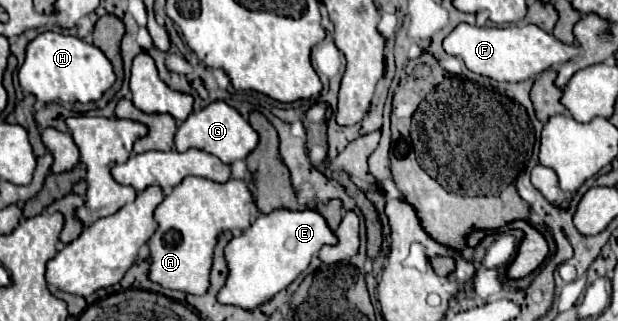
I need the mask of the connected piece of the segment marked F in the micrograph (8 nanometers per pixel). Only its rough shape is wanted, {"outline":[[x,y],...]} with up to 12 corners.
{"outline":[[460,24],[444,50],[496,82],[536,78],[578,54],[534,24]]}

